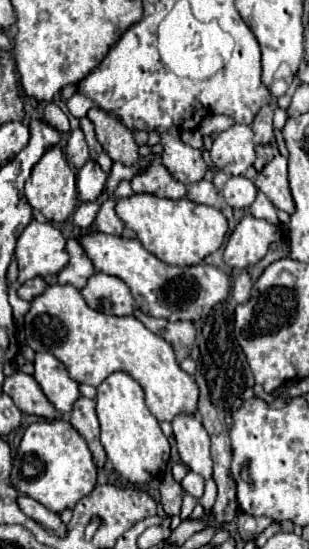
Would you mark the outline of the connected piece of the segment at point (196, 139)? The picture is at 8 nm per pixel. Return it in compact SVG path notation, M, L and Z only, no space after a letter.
M186 130L186 132L182 132L180 134L182 136L182 140L188 144L188 146L192 146L192 148L202 148L204 144L202 144L202 134L200 134L200 130Z

